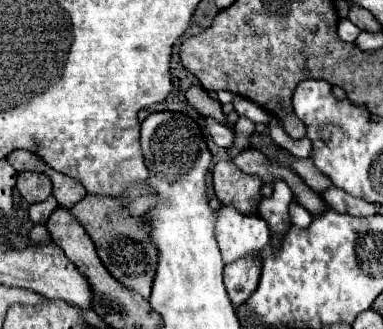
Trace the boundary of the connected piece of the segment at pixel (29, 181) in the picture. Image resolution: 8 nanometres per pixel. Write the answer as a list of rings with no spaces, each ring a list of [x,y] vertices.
[[[22,171],[18,173],[16,189],[28,203],[42,203],[52,195],[52,181],[46,173]]]

